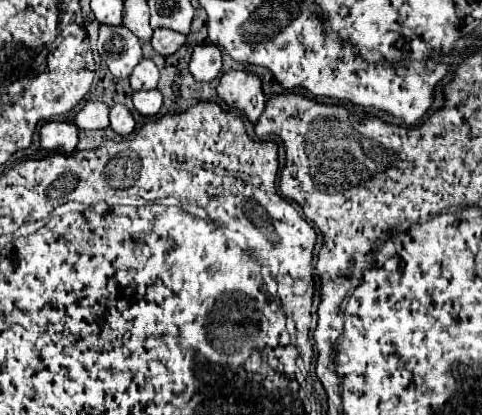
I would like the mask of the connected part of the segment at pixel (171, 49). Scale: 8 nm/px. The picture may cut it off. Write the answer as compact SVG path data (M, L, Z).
M155 29L153 31L153 37L151 37L151 45L153 49L163 55L163 57L169 57L173 55L183 43L185 43L185 35L177 33L177 31L169 31L169 29Z

